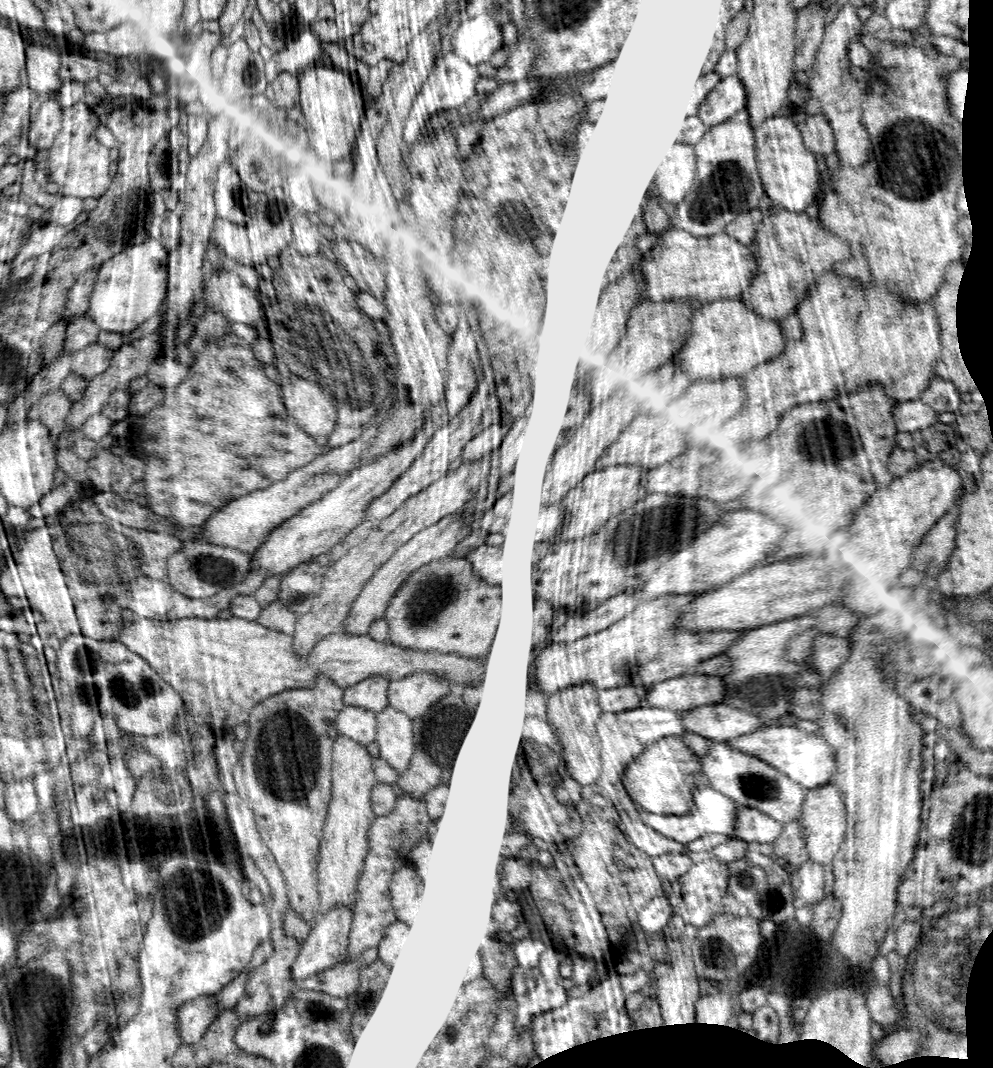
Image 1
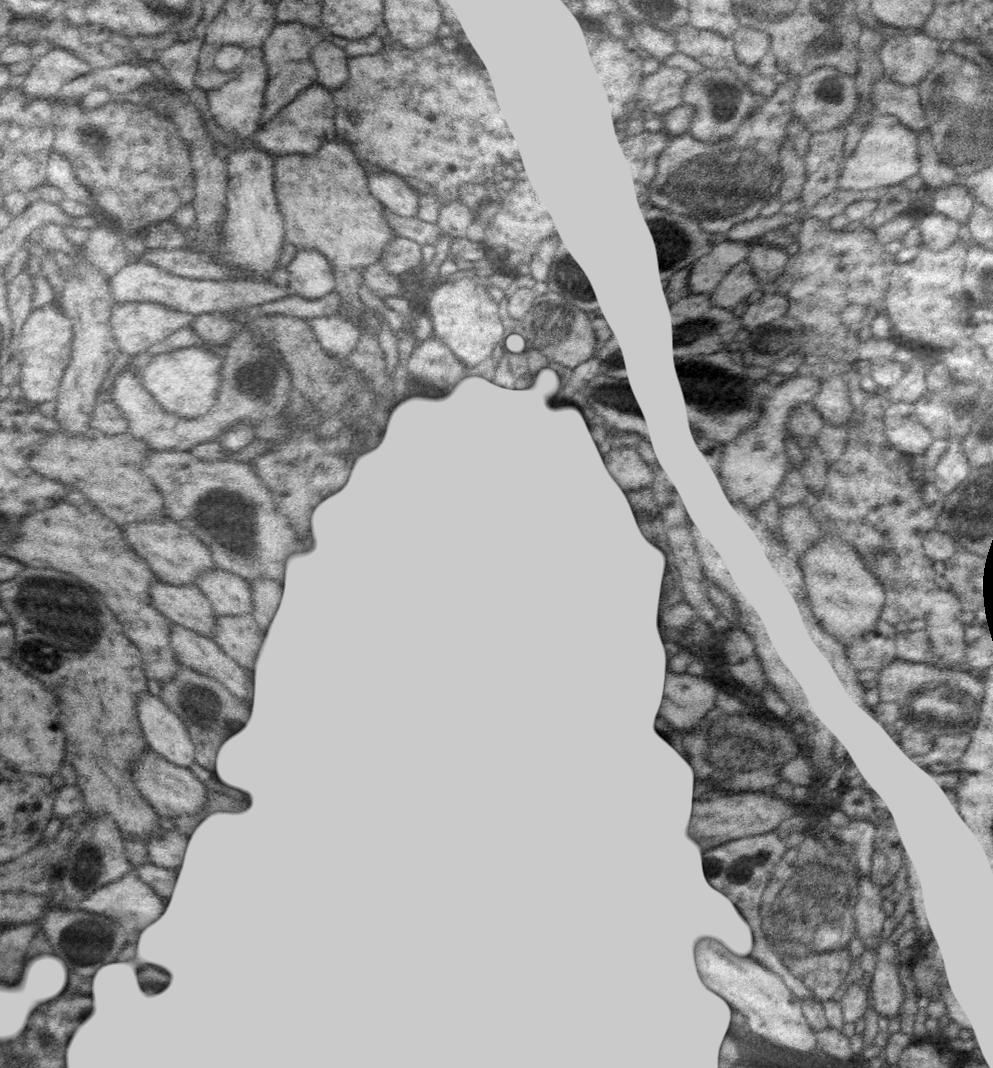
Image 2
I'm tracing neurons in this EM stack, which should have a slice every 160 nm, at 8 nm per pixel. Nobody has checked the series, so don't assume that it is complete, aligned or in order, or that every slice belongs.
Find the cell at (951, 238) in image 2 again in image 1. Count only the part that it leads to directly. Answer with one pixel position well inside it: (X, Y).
(47, 126)

